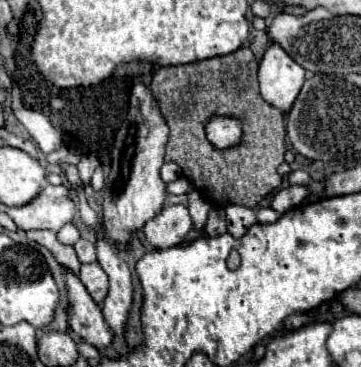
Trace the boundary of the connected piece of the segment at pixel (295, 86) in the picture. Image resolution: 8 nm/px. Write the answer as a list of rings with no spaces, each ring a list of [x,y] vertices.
[[[270,43],[258,69],[260,95],[266,103],[288,113],[304,83],[304,67],[300,67],[278,43]]]

